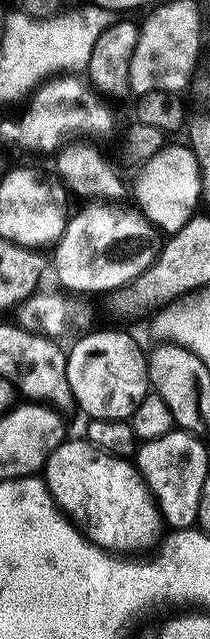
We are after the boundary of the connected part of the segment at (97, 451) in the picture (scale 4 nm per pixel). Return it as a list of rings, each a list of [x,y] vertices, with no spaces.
[[[66,438],[62,440],[61,445],[57,447],[51,454],[51,458],[47,458],[45,467],[43,469],[43,479],[45,485],[49,487],[49,492],[53,495],[53,499],[58,508],[81,529],[84,535],[88,536],[93,543],[98,544],[101,548],[108,550],[113,554],[133,554],[129,552],[141,552],[144,548],[149,548],[153,543],[156,545],[158,541],[162,539],[163,531],[163,519],[161,516],[161,510],[157,507],[157,501],[152,492],[149,490],[148,484],[141,478],[141,473],[137,471],[136,467],[128,459],[112,456],[109,452],[105,452],[101,448],[96,448],[95,445],[89,443],[88,439],[80,438],[81,440],[72,440],[72,438]]]

